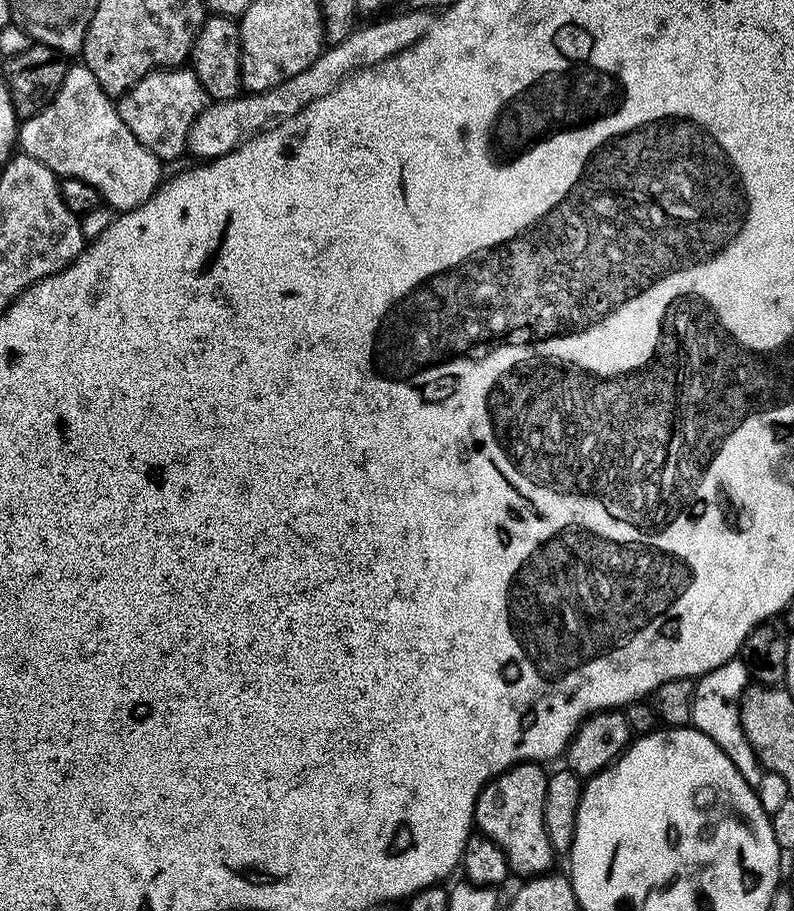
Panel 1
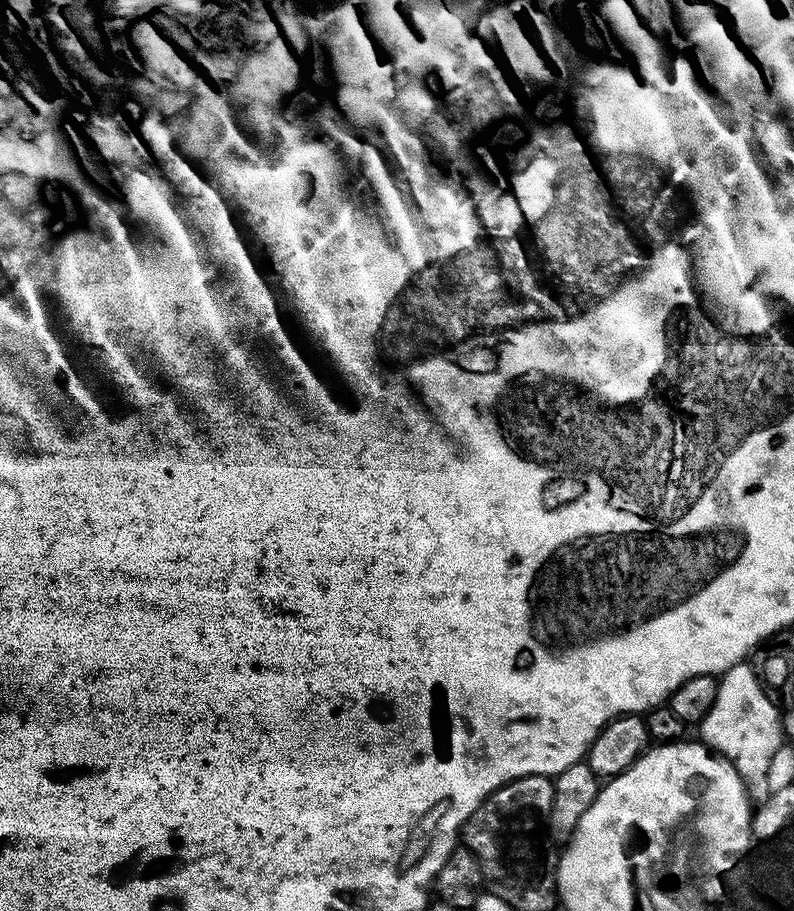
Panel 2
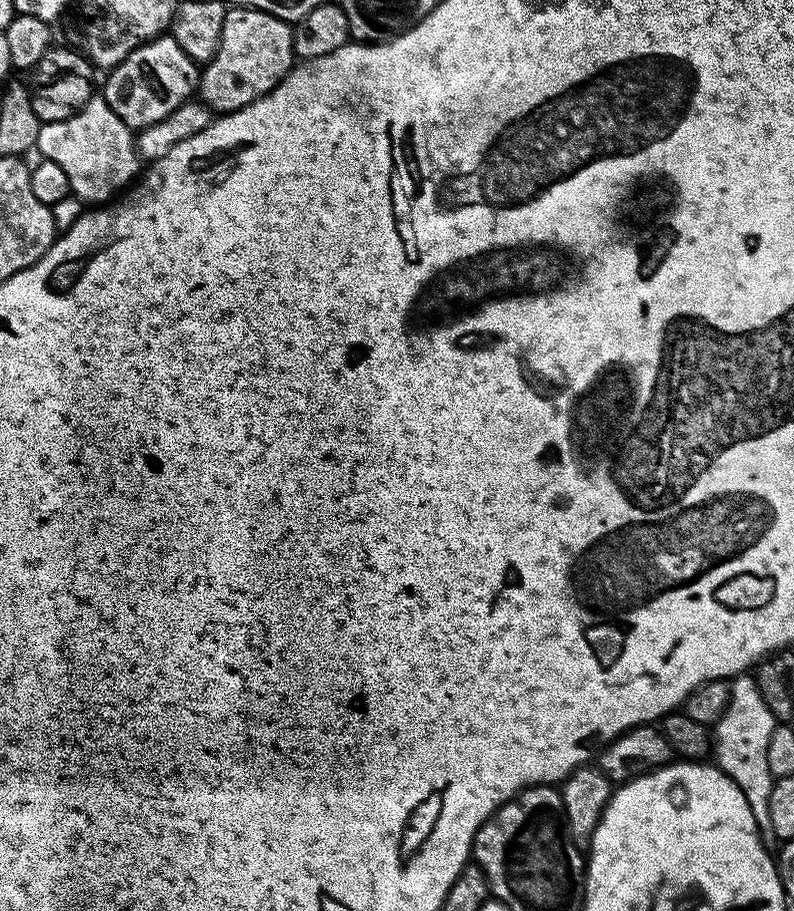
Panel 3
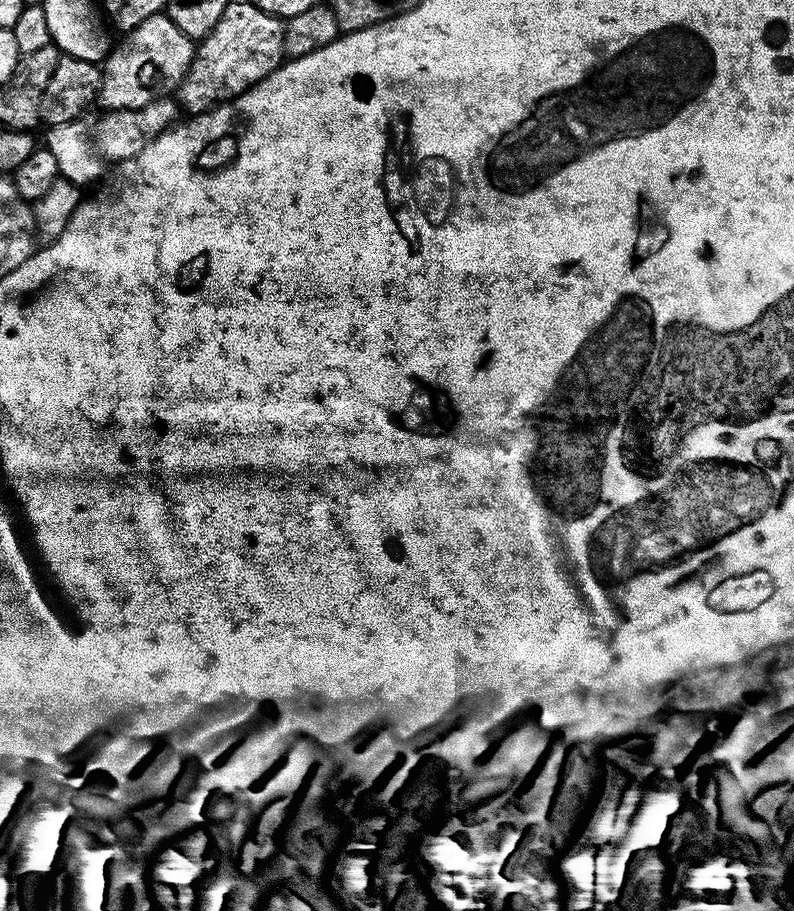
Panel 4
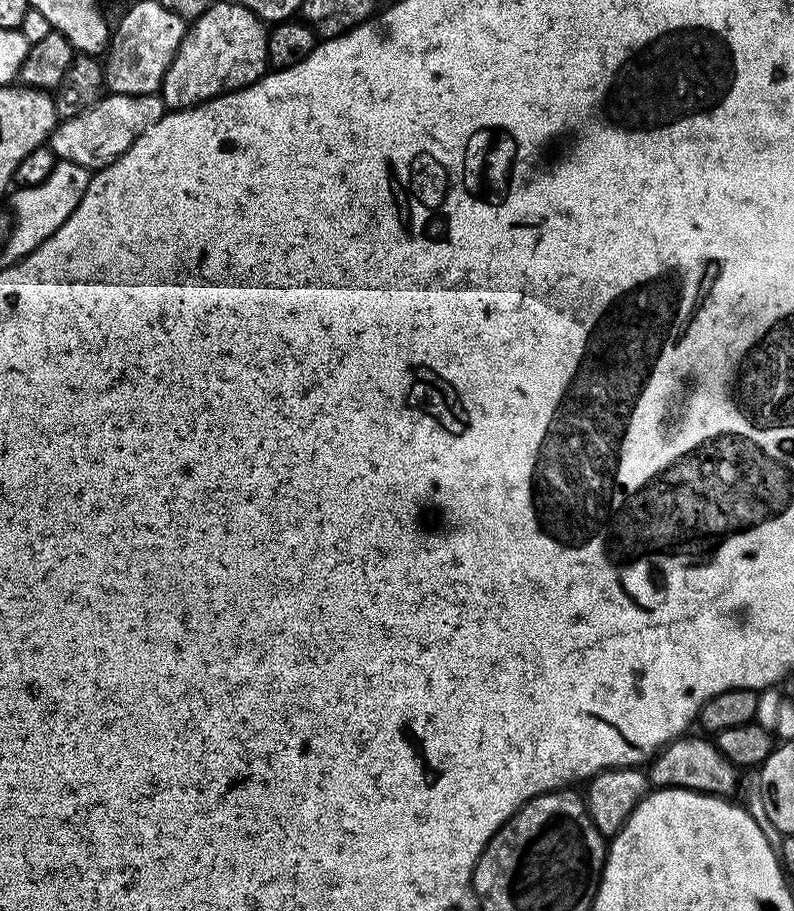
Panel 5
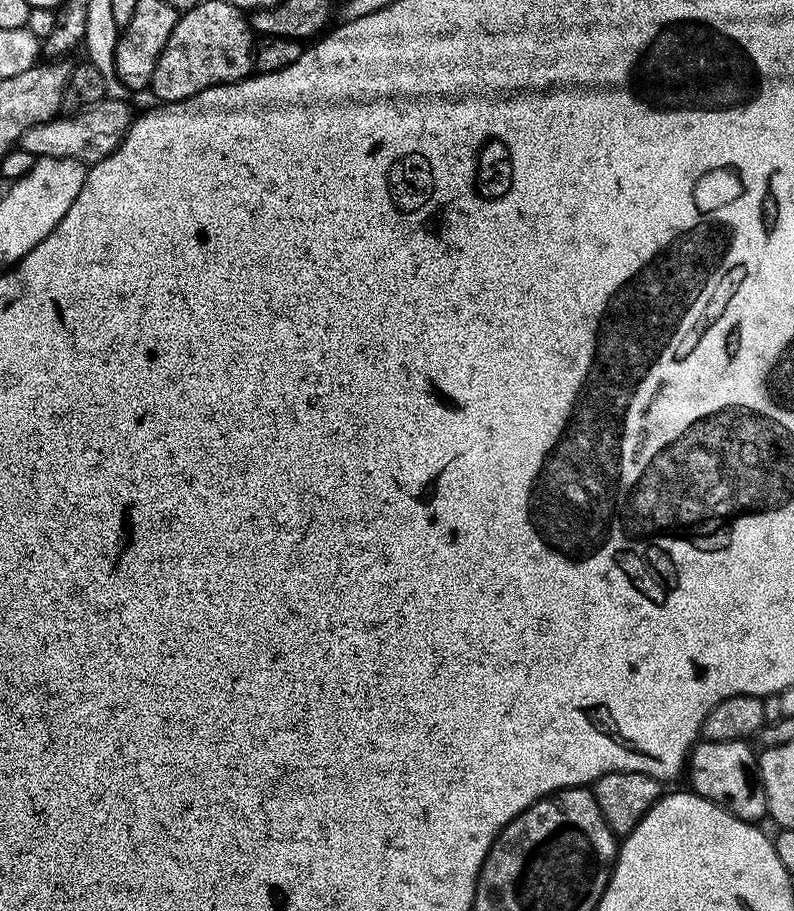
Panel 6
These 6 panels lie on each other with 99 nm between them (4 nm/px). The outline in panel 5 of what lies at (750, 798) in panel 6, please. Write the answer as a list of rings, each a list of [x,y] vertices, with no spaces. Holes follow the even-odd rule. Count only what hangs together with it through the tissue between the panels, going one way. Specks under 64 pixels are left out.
[[[685,734],[679,740],[673,740],[671,744],[666,744],[657,751],[646,772],[649,785],[656,790],[689,788],[691,792],[707,792],[709,796],[731,797],[731,792],[736,788],[737,766],[719,751],[711,739],[703,735],[692,735]]]

